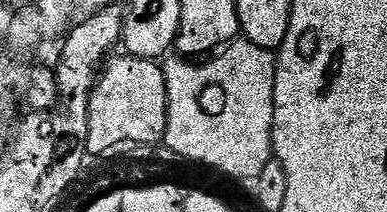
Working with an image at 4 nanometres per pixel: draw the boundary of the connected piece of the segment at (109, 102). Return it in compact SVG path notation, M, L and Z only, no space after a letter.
M114 56L105 63L104 73L98 79L90 95L90 127L86 141L87 155L105 156L112 148L125 142L135 142L152 146L161 143L166 136L168 124L168 92L166 91L166 71L157 61L148 58L132 58Z

